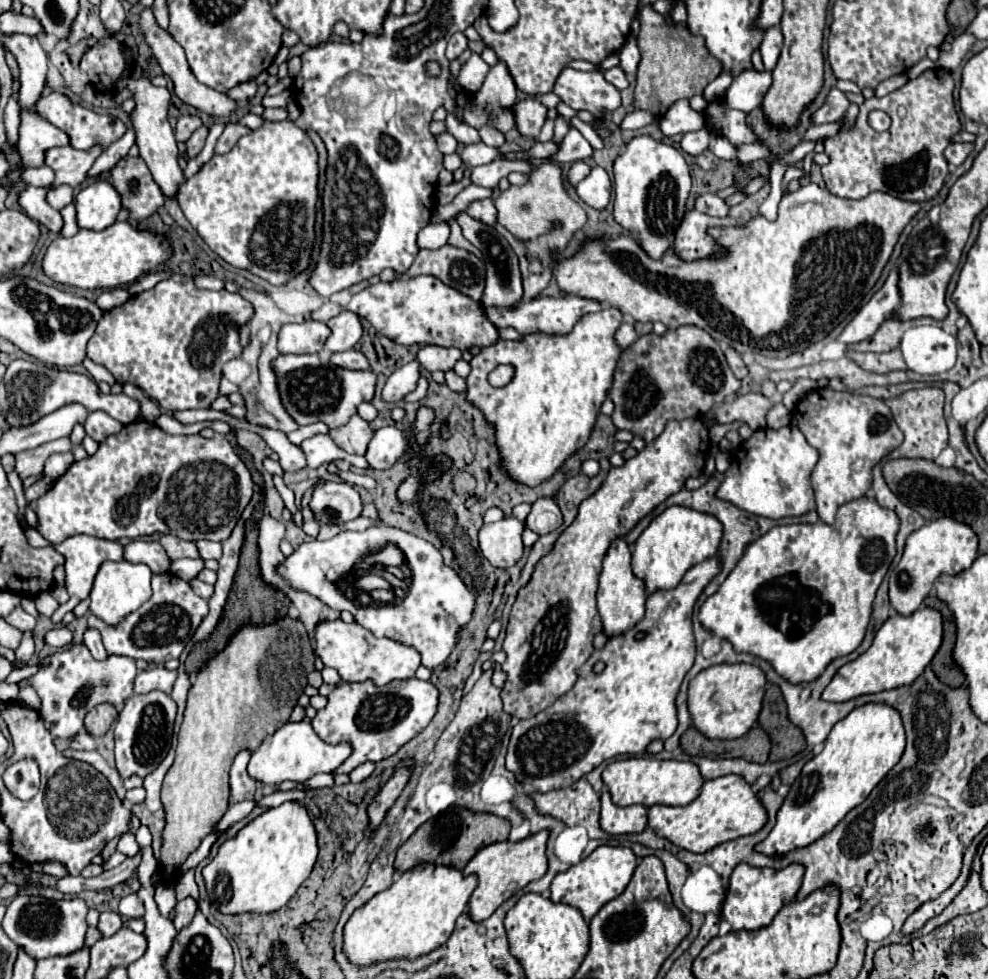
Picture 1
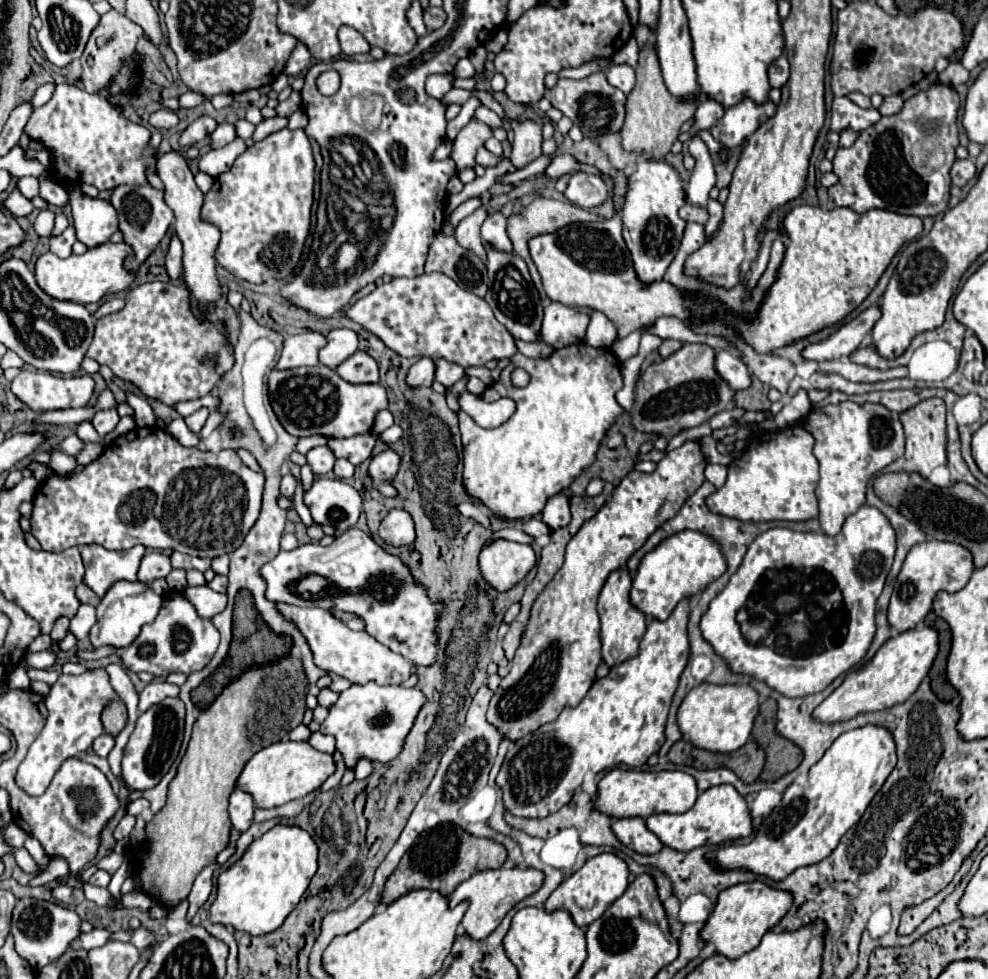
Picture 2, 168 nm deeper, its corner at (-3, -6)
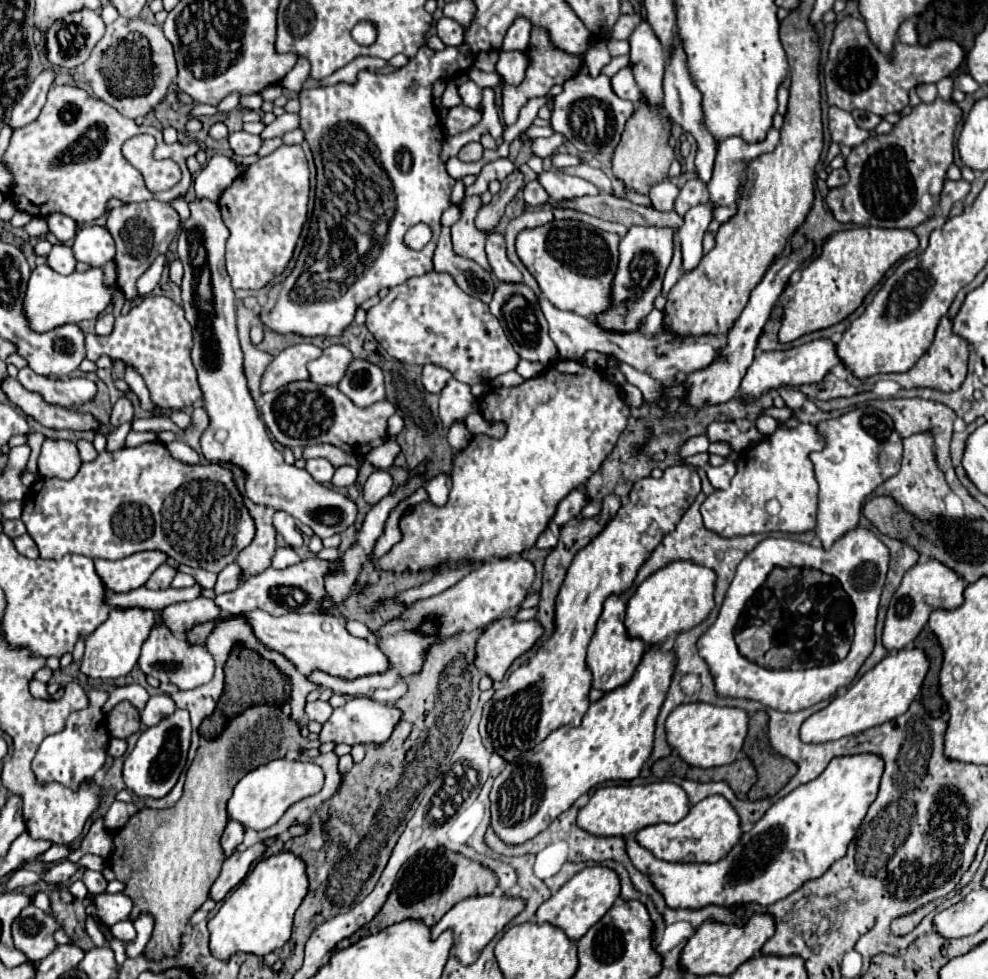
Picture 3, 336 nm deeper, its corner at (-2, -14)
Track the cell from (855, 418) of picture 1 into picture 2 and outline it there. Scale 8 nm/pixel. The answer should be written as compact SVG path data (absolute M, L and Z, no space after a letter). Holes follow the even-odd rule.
M841 402L811 410L803 428L813 434L813 454L819 460L819 522L825 534L835 536L841 532L845 518L855 514L865 504L867 482L885 466L903 456L903 426L899 416L881 404Z

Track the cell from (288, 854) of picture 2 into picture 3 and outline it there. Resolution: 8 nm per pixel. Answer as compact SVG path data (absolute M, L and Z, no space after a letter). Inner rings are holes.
M278 852L260 860L254 870L236 886L222 902L214 918L208 920L210 950L220 960L228 960L234 952L252 952L266 956L284 946L292 932L292 918L308 892L306 864L292 852Z

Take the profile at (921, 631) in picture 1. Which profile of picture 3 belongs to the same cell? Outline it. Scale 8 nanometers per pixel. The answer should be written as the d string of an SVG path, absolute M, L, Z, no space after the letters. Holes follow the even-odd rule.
M902 648L902 650L890 652L860 680L856 680L842 696L836 696L824 710L812 714L802 724L800 738L804 742L830 742L844 736L854 736L872 726L894 720L896 716L908 710L908 706L920 692L928 666L930 662L926 658L926 652L920 648Z

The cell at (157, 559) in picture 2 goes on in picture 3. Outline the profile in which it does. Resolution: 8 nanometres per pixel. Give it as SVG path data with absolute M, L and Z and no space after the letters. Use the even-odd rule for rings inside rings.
M162 564L160 568L156 568L156 570L154 570L154 574L150 576L150 580L146 582L146 588L150 588L150 590L168 588L168 586L170 586L170 582L172 582L172 578L174 578L174 574L176 574L176 570L174 570L174 568L170 568L168 564Z

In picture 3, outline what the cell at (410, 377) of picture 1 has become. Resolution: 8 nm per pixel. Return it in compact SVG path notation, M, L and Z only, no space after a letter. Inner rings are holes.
M426 364L424 370L422 370L422 384L428 392L440 392L448 378L452 378L452 374L446 370L446 368L440 368L440 366L434 366L434 364Z

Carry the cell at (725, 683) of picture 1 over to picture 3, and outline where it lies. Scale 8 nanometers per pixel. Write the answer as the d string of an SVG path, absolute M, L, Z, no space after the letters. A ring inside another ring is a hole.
M708 702L680 704L666 720L666 738L670 746L692 766L724 766L738 758L748 732L748 714L742 708L714 706Z

